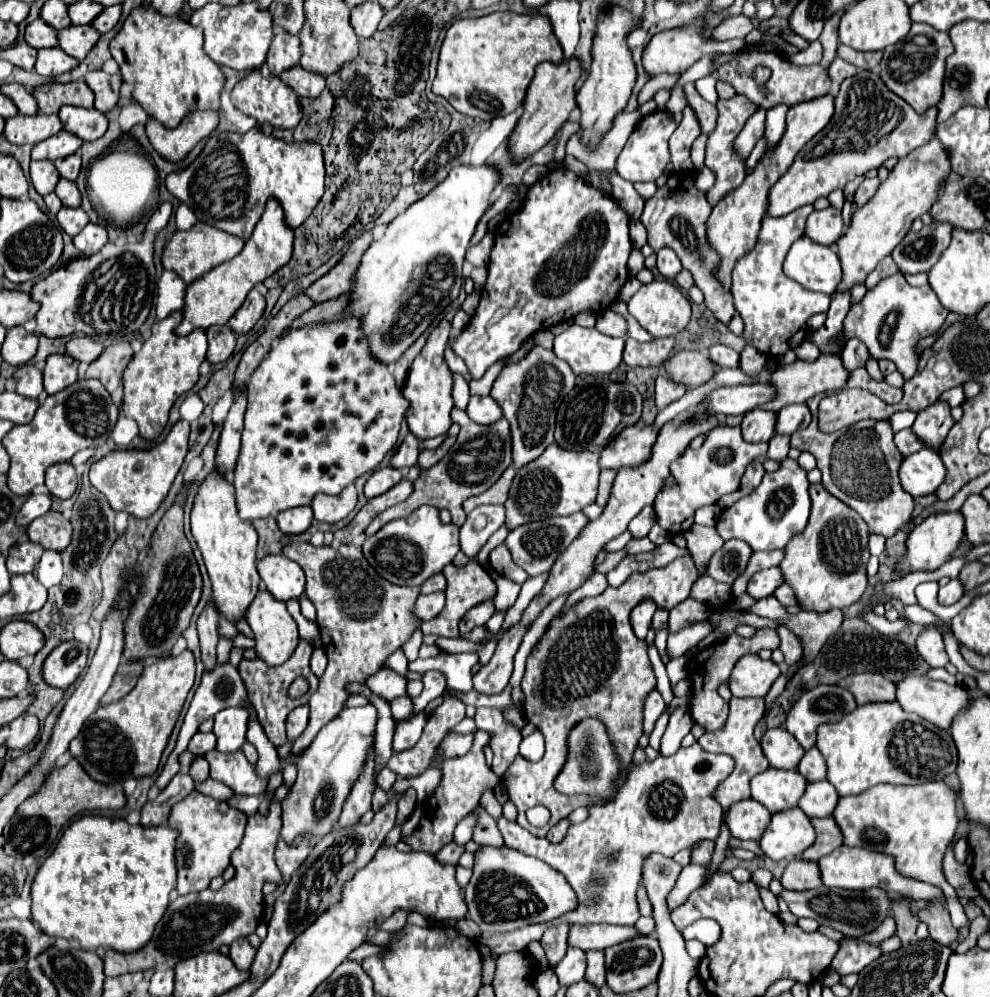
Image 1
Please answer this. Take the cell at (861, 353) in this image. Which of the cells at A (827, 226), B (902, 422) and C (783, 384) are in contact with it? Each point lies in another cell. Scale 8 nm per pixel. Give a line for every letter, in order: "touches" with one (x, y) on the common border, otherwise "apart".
A: apart
B: apart
C: touches (843, 363)

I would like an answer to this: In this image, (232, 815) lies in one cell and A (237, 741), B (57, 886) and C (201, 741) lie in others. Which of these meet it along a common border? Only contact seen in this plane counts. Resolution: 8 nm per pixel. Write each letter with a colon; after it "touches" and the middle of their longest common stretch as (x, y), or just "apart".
A: apart
B: touches (174, 852)
C: apart

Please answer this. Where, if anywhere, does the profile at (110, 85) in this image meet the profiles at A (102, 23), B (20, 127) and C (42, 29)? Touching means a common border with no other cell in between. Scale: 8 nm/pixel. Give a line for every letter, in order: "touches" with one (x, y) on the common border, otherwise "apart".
A: apart
B: apart
C: apart

